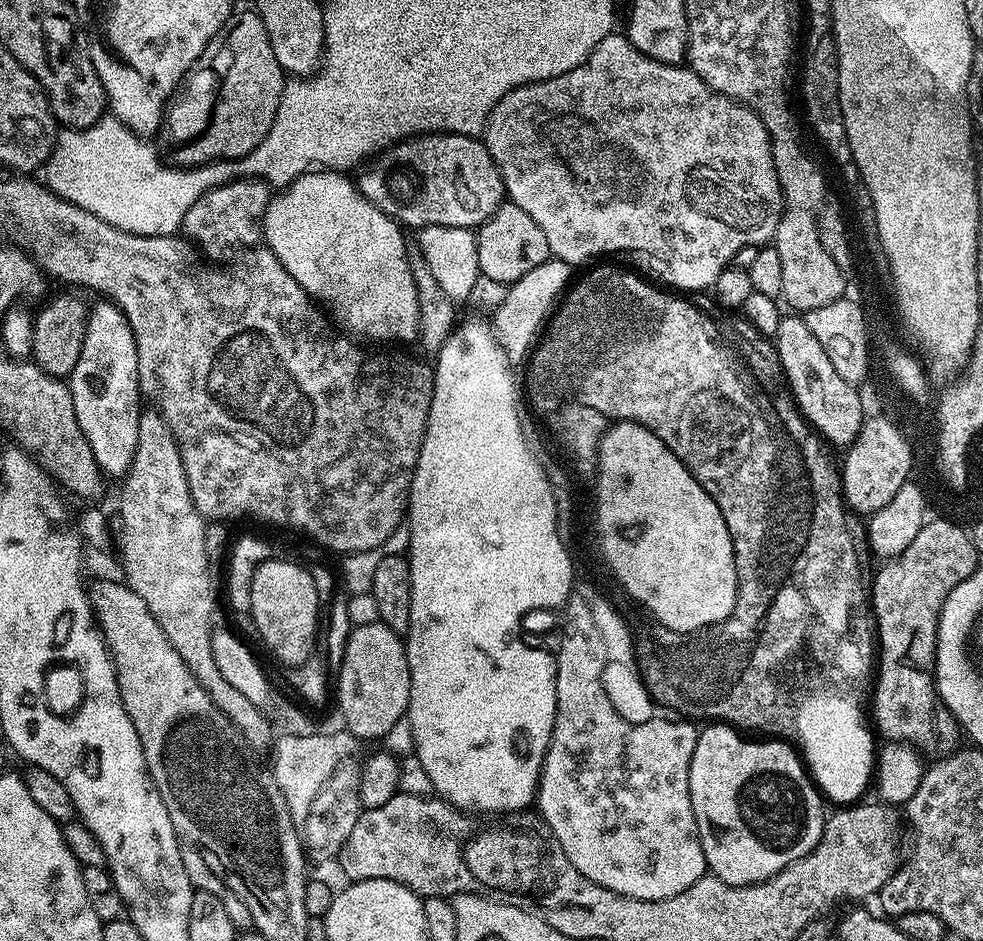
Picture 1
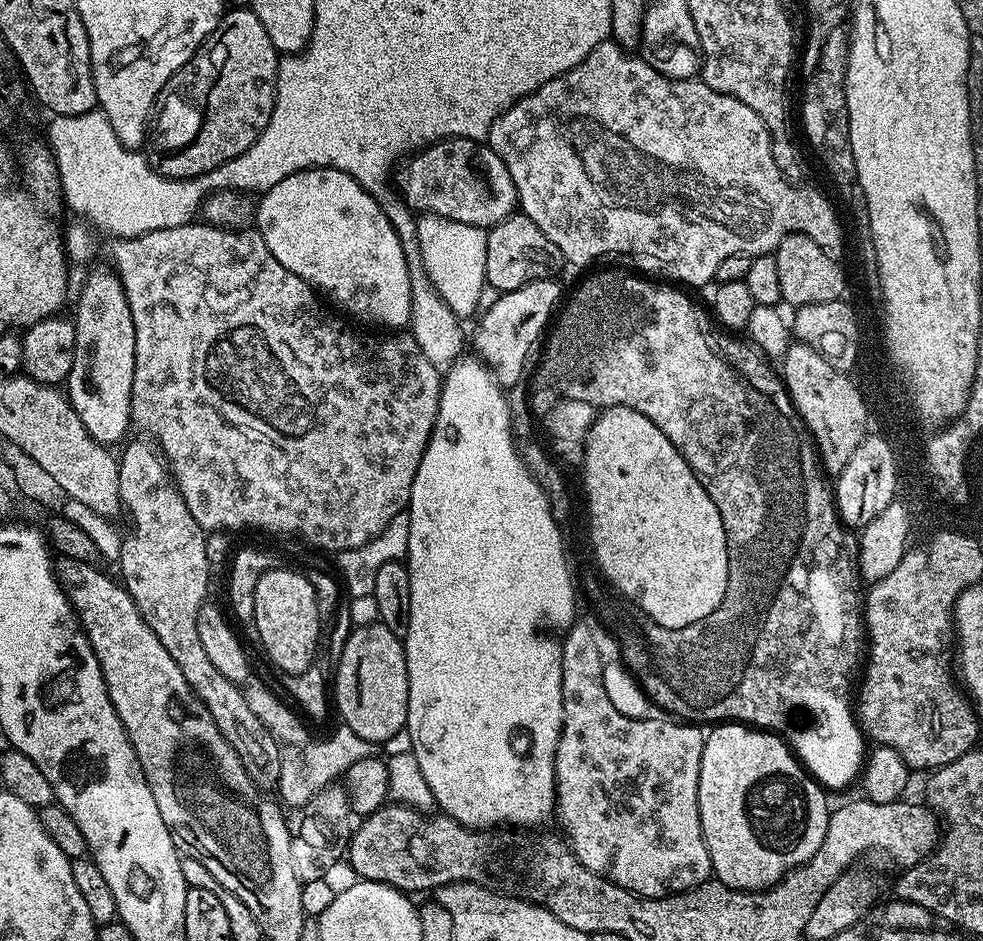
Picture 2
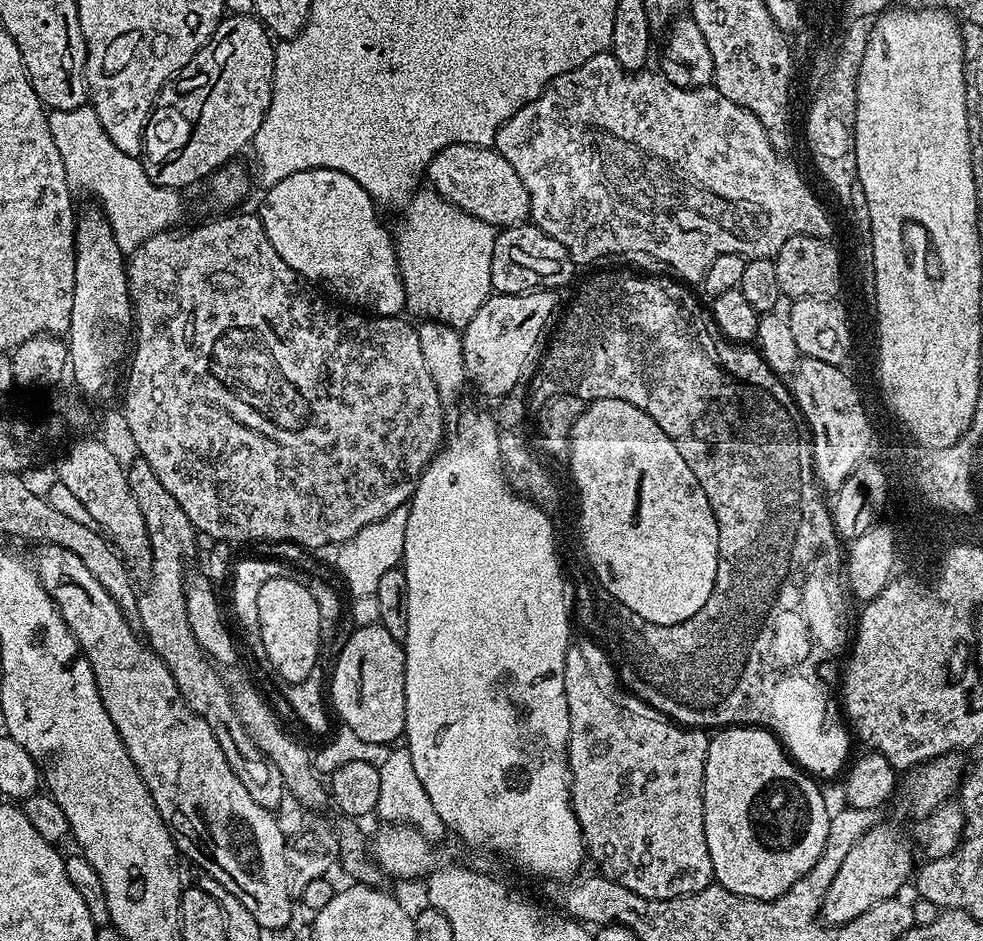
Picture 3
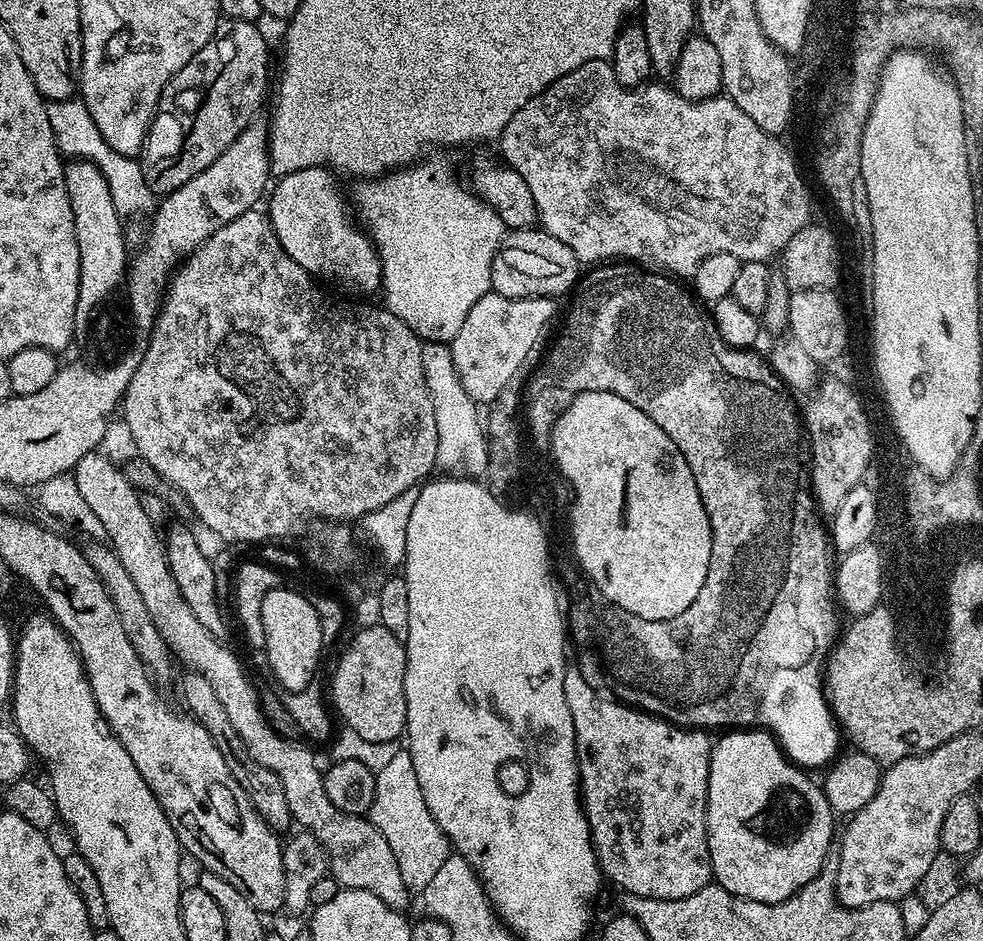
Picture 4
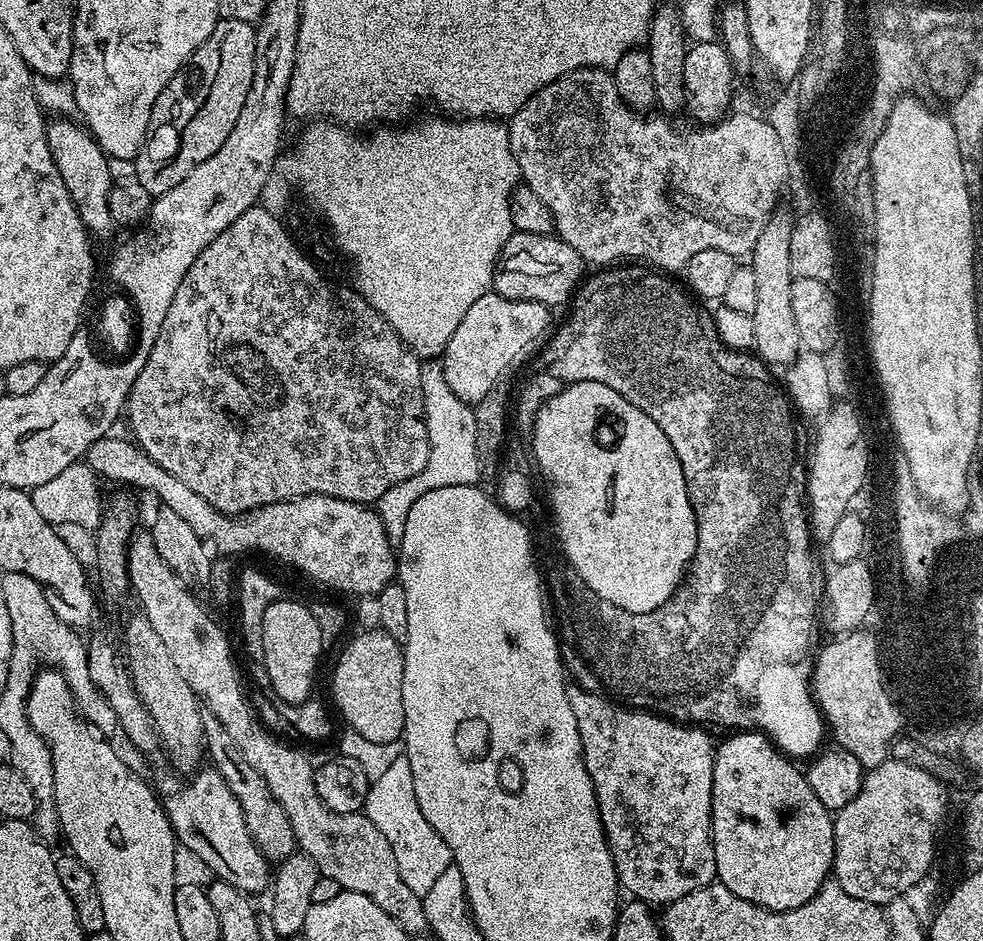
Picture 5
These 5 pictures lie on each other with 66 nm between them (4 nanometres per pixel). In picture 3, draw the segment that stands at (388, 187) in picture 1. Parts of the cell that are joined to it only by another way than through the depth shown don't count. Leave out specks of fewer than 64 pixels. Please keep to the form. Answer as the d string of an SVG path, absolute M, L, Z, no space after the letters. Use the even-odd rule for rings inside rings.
M451 144L442 149L434 159L426 166L426 177L430 183L431 191L444 200L451 200L457 208L461 208L466 214L470 214L475 220L481 220L487 224L503 230L514 224L523 224L531 217L530 194L526 194L526 186L522 186L522 178L514 174L514 166L502 158L502 154L495 147L479 148L473 144Z

